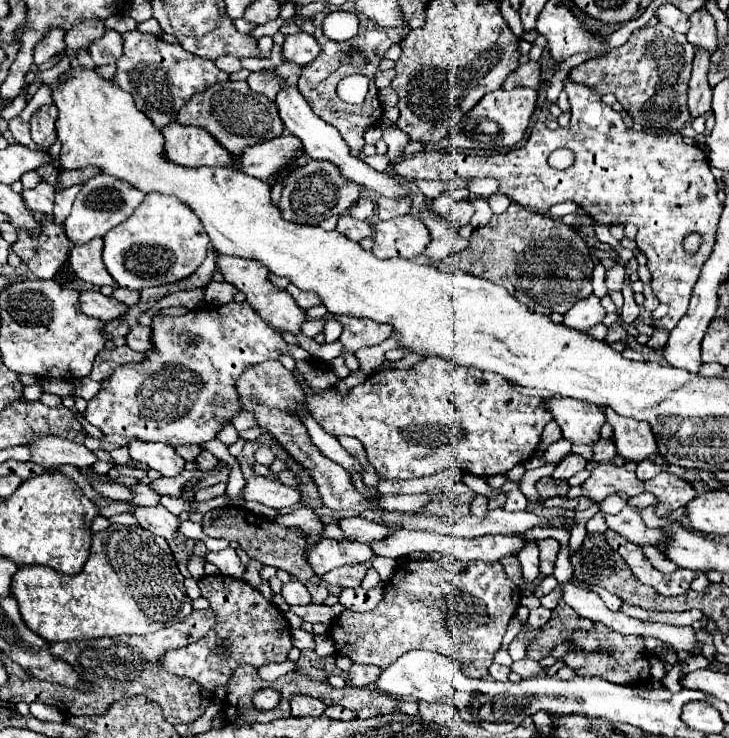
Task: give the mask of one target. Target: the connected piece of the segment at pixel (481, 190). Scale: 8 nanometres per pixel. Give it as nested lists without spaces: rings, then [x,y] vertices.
[[[493,178],[473,179],[467,188],[472,198],[489,198],[496,194],[499,189],[499,182]]]

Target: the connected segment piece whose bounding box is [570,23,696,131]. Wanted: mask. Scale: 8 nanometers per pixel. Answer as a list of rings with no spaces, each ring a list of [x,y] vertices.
[[[657,24],[636,29],[632,37],[618,49],[602,59],[586,61],[572,69],[570,77],[576,83],[592,85],[598,93],[614,93],[632,119],[648,131],[676,129],[680,131],[690,119],[686,105],[688,79],[696,49],[688,43],[686,35]]]

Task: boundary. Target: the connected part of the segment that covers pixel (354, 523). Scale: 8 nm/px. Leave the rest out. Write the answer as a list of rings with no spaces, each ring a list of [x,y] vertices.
[[[354,515],[354,517],[342,519],[340,521],[340,529],[346,533],[348,539],[360,541],[360,543],[366,543],[366,545],[372,545],[374,541],[382,541],[392,531],[396,531],[396,527],[370,521],[366,517],[362,517],[362,515]]]

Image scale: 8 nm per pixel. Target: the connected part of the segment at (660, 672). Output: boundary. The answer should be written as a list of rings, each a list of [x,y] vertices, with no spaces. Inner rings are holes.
[[[646,655],[646,658],[650,662],[651,666],[651,676],[662,682],[663,678],[666,675],[666,670],[664,668],[663,663],[658,659],[654,658],[655,656],[652,655]]]

